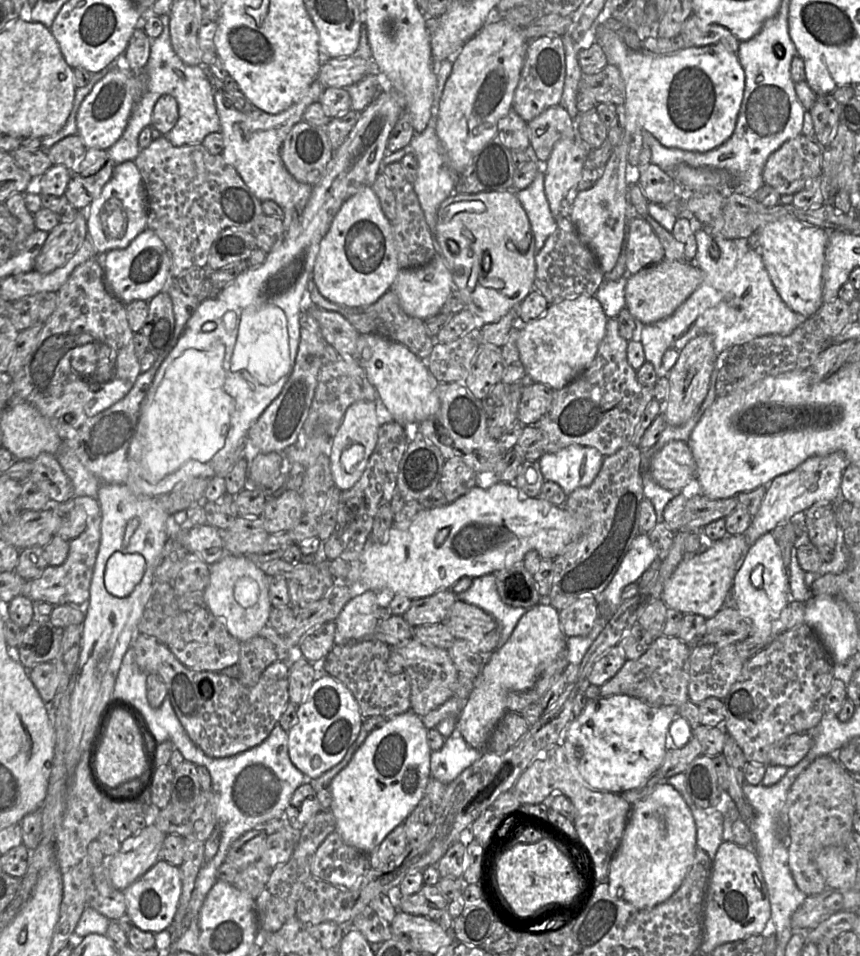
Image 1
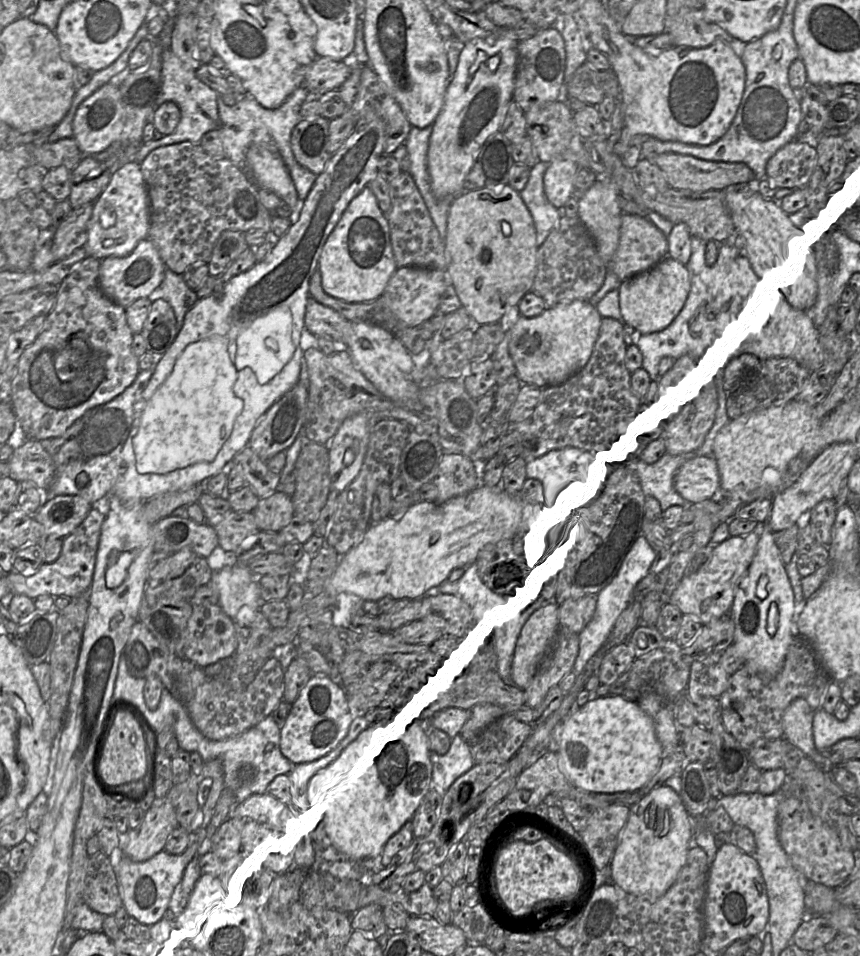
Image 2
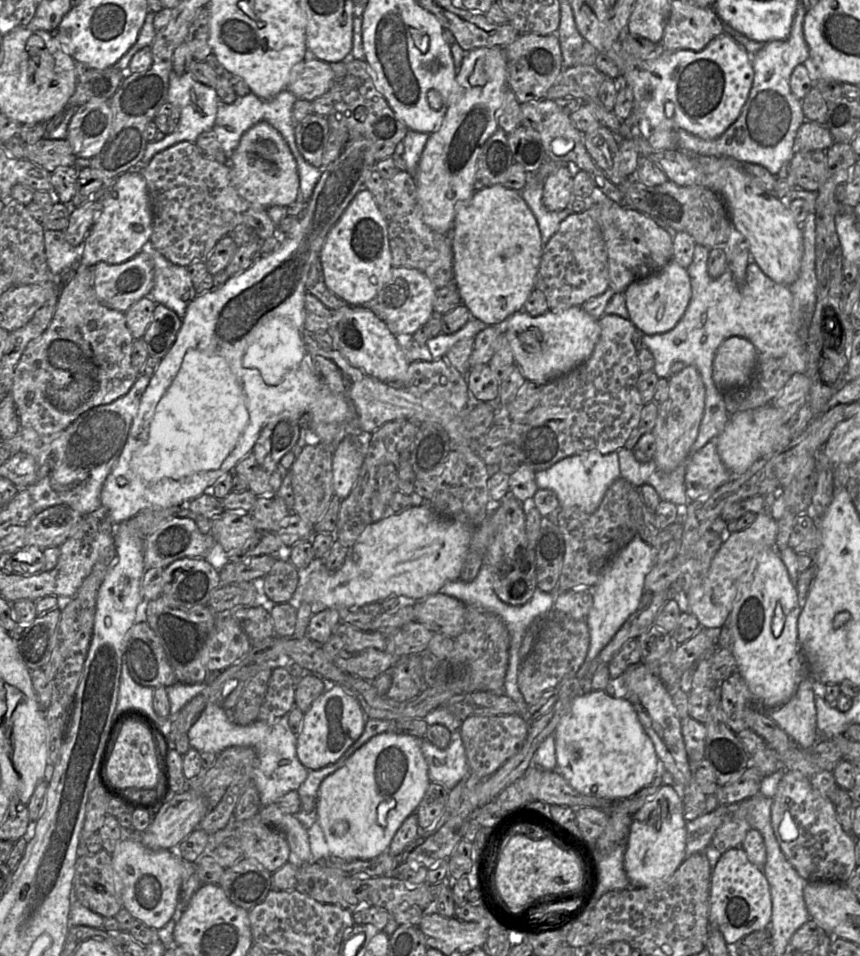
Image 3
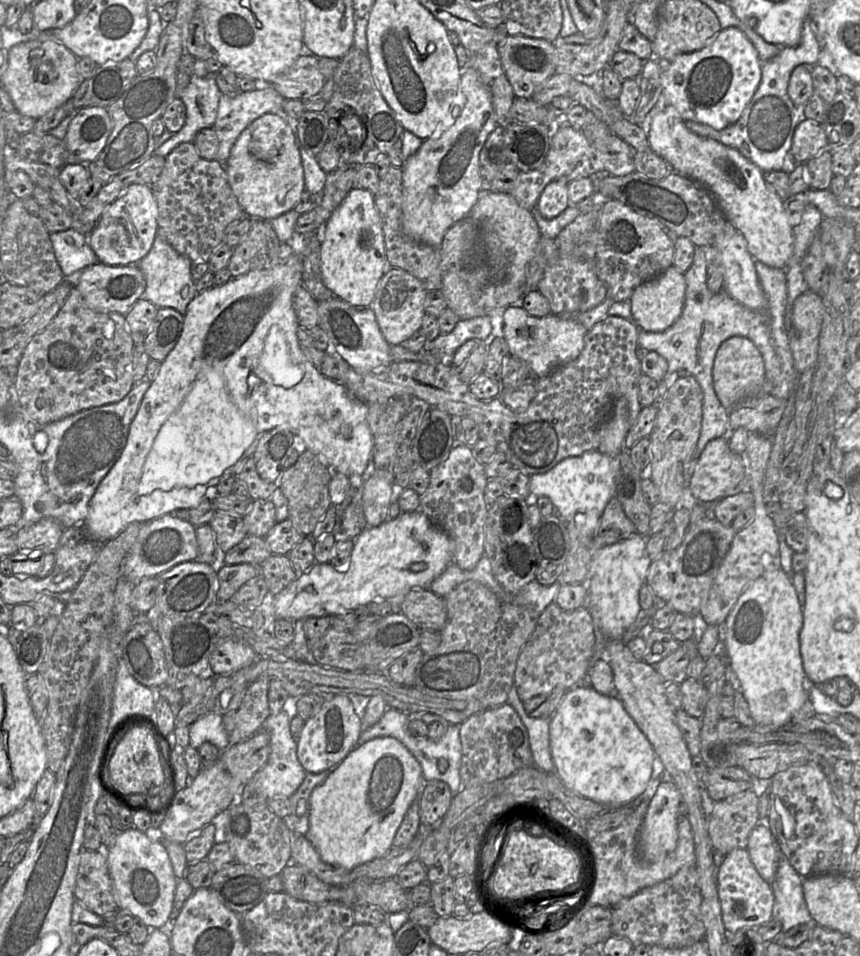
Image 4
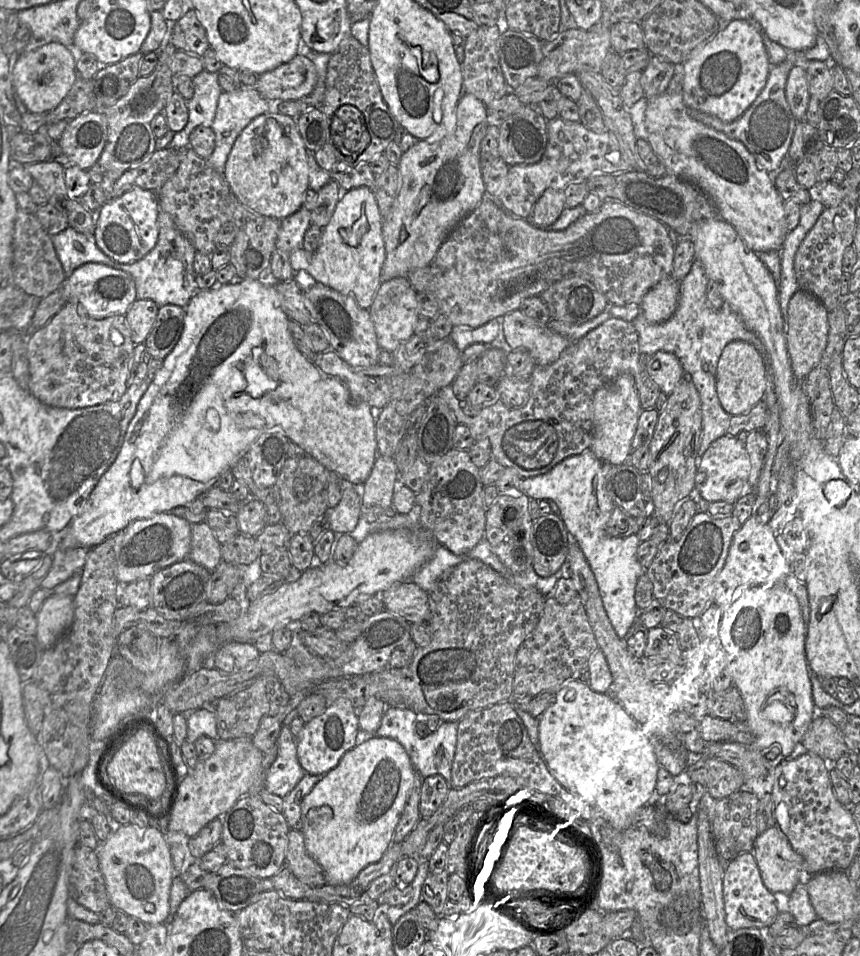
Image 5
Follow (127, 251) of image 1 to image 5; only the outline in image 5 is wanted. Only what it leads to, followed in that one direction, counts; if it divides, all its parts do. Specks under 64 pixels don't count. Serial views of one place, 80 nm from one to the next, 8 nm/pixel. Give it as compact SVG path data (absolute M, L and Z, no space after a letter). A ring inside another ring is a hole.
M86 263L78 267L66 277L61 287L67 301L77 303L87 316L94 319L125 315L130 305L137 299L136 285L130 274L100 263Z

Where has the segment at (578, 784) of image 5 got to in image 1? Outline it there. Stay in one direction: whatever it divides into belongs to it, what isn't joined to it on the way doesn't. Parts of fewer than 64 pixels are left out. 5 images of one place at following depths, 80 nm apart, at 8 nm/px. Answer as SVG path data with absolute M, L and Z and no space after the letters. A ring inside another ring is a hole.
M626 695L599 697L588 700L583 712L577 718L572 718L560 744L569 765L588 786L598 791L620 795L644 787L659 770L670 747L668 729L677 715L676 707L653 707Z

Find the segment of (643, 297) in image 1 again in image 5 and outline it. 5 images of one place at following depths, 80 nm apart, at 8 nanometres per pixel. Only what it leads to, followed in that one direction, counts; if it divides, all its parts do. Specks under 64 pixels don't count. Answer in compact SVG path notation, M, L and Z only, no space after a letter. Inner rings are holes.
M668 275L646 293L640 304L640 310L650 323L665 322L676 311L679 294L680 282Z

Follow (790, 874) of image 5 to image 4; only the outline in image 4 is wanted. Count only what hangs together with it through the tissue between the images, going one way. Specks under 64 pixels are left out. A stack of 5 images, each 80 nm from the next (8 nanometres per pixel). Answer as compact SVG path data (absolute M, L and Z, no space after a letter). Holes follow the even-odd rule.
M769 820L759 822L753 828L746 849L761 877L771 883L777 872L781 850L769 827Z

